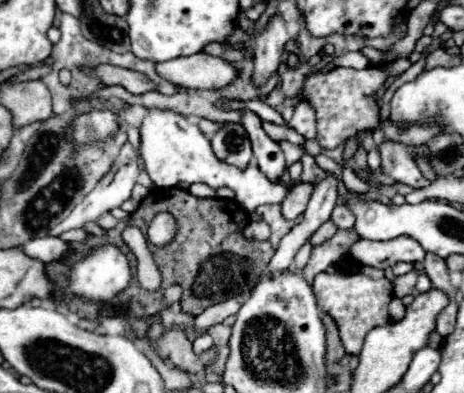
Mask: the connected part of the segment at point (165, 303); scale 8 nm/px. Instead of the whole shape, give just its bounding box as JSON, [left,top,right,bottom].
[162,285,180,309]

